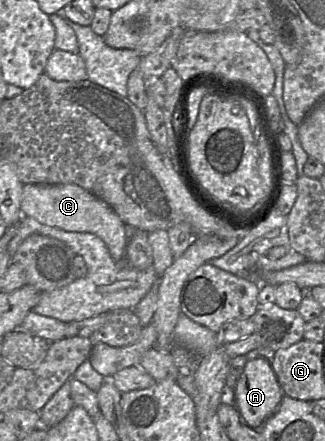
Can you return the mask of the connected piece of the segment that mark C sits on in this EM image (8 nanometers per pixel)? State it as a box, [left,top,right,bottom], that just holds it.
[21,184,127,261]

